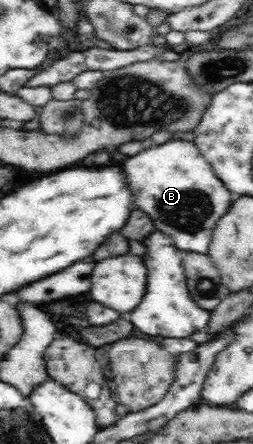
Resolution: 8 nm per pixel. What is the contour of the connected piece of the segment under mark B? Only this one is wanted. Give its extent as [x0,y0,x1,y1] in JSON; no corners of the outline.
[122,141,234,253]

